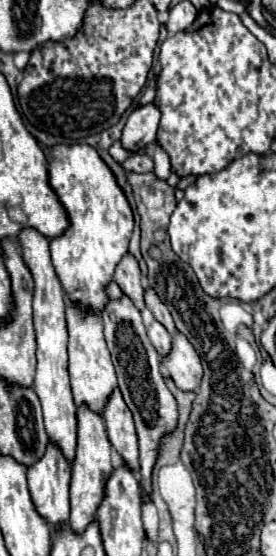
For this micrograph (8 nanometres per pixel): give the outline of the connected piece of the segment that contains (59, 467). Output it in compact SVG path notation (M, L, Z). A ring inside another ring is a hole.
M48 445L46 455L28 469L28 489L38 515L54 529L68 525L68 481L70 463L56 445Z

